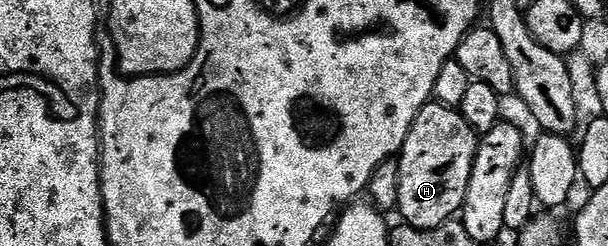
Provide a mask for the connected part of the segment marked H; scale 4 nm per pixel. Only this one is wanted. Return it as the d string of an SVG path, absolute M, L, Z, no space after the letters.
M429 102L417 114L417 118L411 123L409 134L403 143L403 151L398 157L399 162L399 206L397 209L398 215L403 215L402 219L410 224L413 228L436 228L441 226L447 220L452 219L462 209L465 202L465 194L469 186L469 178L473 170L473 162L475 161L475 149L477 147L477 134L469 126L469 122L465 122L465 118L459 113L458 108L447 108L438 102Z

